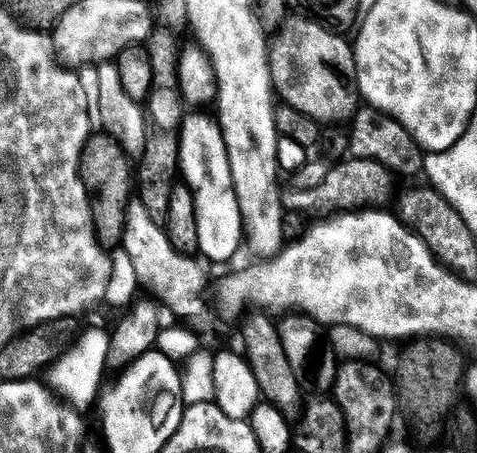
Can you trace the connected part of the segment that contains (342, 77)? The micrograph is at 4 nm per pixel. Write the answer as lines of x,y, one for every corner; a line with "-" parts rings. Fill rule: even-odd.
287,16
269,44
271,81
279,100
306,115
325,123
332,119
347,122
362,103
357,87
357,63
353,44
307,16

